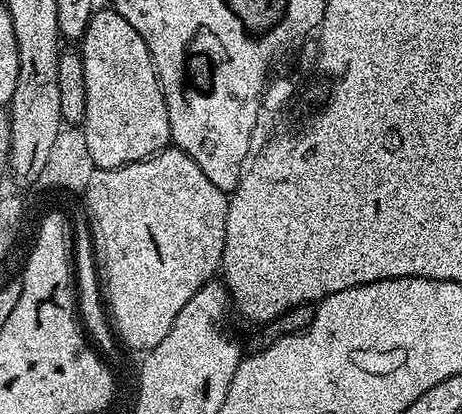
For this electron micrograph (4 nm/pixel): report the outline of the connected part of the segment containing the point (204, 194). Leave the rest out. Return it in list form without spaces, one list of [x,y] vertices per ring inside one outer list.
[[[176,146],[155,156],[125,164],[122,168],[98,168],[91,174],[83,193],[84,215],[89,217],[93,249],[97,255],[103,299],[122,345],[135,350],[159,346],[171,330],[171,322],[191,298],[218,275],[227,234],[229,196],[207,179],[193,159]]]

